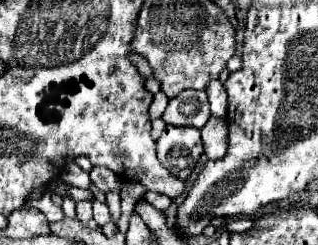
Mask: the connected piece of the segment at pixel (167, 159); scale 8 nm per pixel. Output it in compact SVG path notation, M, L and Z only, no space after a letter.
M167 125L157 141L157 157L161 165L181 181L191 175L201 153L203 143L197 129L175 129L173 125Z

